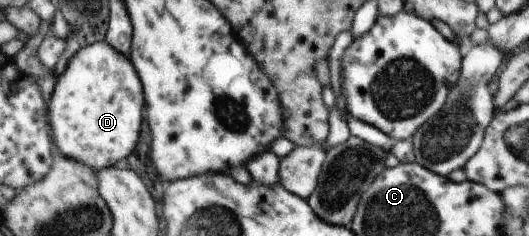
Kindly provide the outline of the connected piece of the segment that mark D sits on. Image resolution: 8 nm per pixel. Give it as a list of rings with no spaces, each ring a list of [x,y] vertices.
[[[105,41],[80,47],[69,61],[67,68],[56,77],[56,88],[49,100],[49,124],[52,124],[55,154],[63,154],[86,164],[95,171],[116,166],[117,160],[127,158],[137,142],[143,126],[143,88],[137,72],[133,70],[129,58]]]

